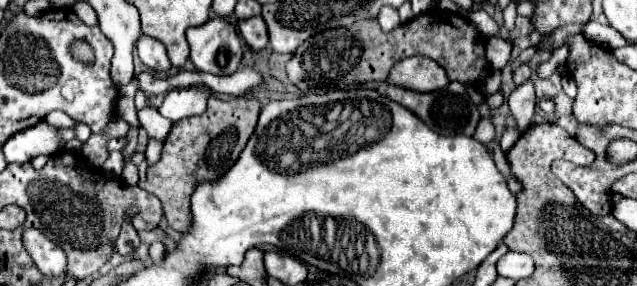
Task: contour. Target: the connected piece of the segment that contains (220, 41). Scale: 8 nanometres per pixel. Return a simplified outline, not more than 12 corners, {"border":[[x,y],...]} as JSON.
{"border":[[214,17],[186,31],[198,71],[232,75],[242,61],[234,25]]}

